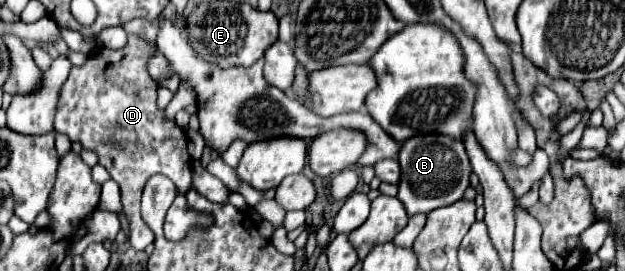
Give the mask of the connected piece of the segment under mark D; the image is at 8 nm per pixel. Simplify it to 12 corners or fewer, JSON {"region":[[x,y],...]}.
{"region":[[128,36],[72,68],[56,132],[96,150],[120,184],[130,244],[152,174],[192,188],[186,134],[156,106]]}

